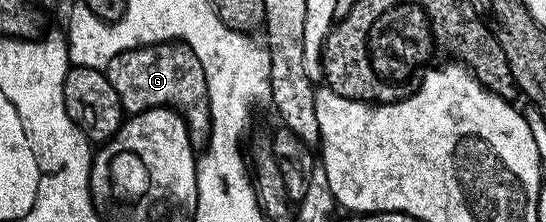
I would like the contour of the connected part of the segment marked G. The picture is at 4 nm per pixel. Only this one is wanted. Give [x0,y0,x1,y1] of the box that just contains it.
[106,42,212,146]

